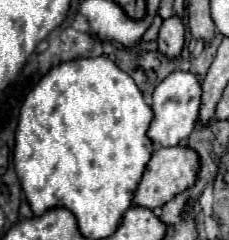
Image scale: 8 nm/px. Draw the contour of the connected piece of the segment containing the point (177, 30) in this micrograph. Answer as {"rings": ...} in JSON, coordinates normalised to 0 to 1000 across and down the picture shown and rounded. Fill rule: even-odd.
{"rings":[[[777,67],[716,83],[690,142],[690,217],[742,250],[786,242],[803,200],[803,100]]]}

